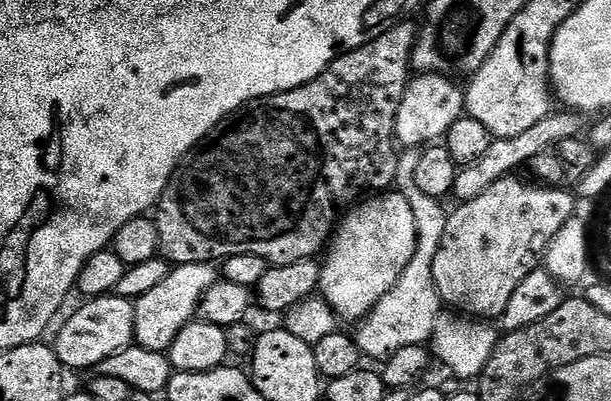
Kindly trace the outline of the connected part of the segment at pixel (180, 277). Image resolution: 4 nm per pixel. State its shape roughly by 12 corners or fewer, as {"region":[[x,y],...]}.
{"region":[[211,263],[177,265],[134,298],[137,343],[166,353],[217,279]]}

